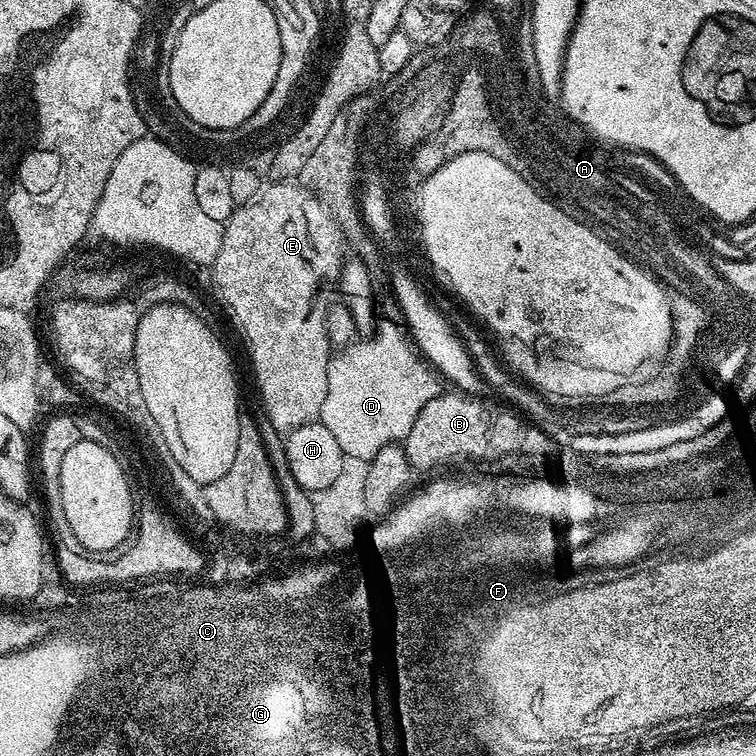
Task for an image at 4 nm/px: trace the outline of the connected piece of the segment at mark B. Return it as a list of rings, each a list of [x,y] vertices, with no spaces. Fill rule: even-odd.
[[[459,390],[450,391],[441,391],[422,406],[418,418],[414,418],[414,426],[410,426],[410,434],[402,441],[413,469],[436,468],[447,460],[468,460],[489,451],[488,431],[492,422],[490,412],[484,409],[484,400]]]

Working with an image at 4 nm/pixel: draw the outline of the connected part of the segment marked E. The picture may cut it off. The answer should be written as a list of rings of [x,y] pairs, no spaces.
[[[272,182],[270,184],[272,185],[268,189],[265,187],[259,194],[251,197],[248,203],[239,205],[227,223],[224,224],[222,246],[218,252],[218,258],[210,266],[210,272],[212,272],[212,284],[216,287],[216,296],[220,299],[225,314],[232,319],[233,326],[240,331],[240,336],[244,339],[245,346],[248,347],[248,356],[252,359],[252,372],[256,375],[256,388],[260,391],[261,402],[264,403],[263,415],[281,434],[287,434],[298,426],[313,423],[320,415],[322,402],[326,402],[326,374],[330,359],[326,318],[329,305],[333,303],[334,293],[340,283],[340,269],[346,263],[346,255],[344,256],[344,246],[340,242],[342,232],[332,231],[330,226],[322,221],[320,207],[312,200],[312,193],[308,193],[297,182]]]

